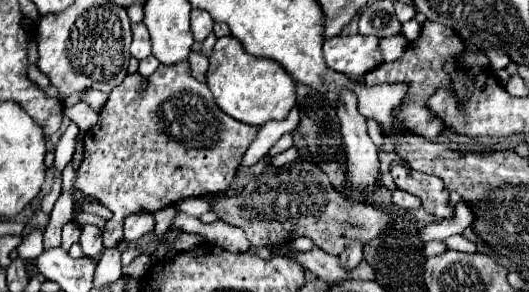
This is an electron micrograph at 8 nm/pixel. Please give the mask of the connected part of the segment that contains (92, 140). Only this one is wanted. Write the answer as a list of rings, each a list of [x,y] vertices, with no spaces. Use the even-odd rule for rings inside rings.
[[[180,61],[180,63],[176,63],[176,65],[160,65],[160,67],[148,77],[148,85],[146,85],[144,91],[142,91],[142,81],[144,81],[144,77],[142,77],[140,73],[126,75],[124,81],[122,81],[116,89],[112,89],[112,93],[110,93],[106,105],[104,105],[102,111],[100,111],[98,123],[96,123],[92,129],[88,129],[88,133],[84,135],[84,161],[82,161],[82,167],[78,169],[78,175],[76,175],[76,179],[74,179],[74,189],[78,189],[78,191],[82,191],[84,195],[96,199],[98,203],[106,205],[106,207],[114,213],[114,217],[106,223],[106,229],[104,229],[104,247],[116,247],[116,245],[122,241],[122,221],[124,221],[124,217],[128,217],[128,215],[134,215],[134,213],[156,213],[156,211],[160,211],[160,209],[164,209],[164,207],[170,207],[170,205],[174,205],[174,203],[178,203],[178,201],[184,201],[184,199],[190,199],[190,197],[202,197],[202,195],[212,195],[212,193],[222,193],[222,191],[226,191],[228,185],[230,185],[230,181],[232,181],[232,177],[234,177],[236,165],[240,163],[240,157],[244,155],[244,151],[248,149],[248,145],[256,139],[256,135],[258,135],[258,131],[260,131],[258,125],[240,123],[240,121],[236,121],[236,119],[232,119],[230,115],[222,113],[222,111],[218,109],[218,105],[216,105],[216,101],[214,101],[214,97],[212,97],[212,93],[210,93],[210,89],[208,89],[208,85],[206,85],[206,83],[198,83],[198,81],[192,77],[188,61]]]

